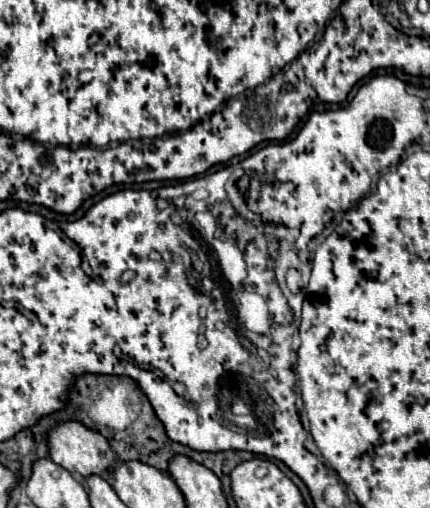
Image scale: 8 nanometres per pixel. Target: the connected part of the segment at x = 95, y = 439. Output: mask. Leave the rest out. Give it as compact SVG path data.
M64 421L54 425L48 431L48 449L50 449L50 459L70 473L80 473L82 477L86 475L106 475L114 467L114 453L108 445L108 441L98 433L92 431L90 427L84 427L84 423L76 421Z

